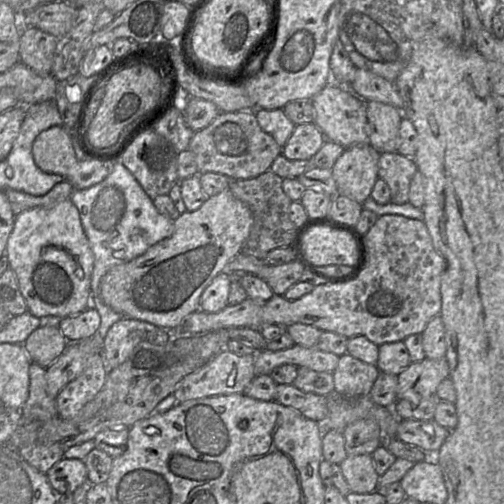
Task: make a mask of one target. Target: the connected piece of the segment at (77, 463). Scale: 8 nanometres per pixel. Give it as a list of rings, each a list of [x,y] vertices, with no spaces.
[[[62,458],[46,473],[46,477],[59,493],[73,493],[87,480],[87,469],[83,460]]]

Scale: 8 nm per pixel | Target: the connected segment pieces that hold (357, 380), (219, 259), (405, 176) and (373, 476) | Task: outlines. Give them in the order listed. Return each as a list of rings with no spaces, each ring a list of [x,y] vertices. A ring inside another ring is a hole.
[[[345,353],[332,373],[334,392],[348,397],[368,395],[379,373],[375,365]]]
[[[227,188],[209,197],[196,211],[180,214],[173,221],[173,225],[174,231],[171,236],[152,245],[144,254],[133,260],[113,266],[101,278],[99,286],[101,301],[123,318],[145,321],[164,330],[177,328],[186,316],[199,309],[203,291],[241,252],[253,225],[253,214],[249,207],[235,198],[230,188]]]
[[[381,153],[378,160],[378,176],[390,188],[391,202],[405,204],[408,202],[409,188],[417,166],[412,157],[395,153]]]
[[[347,455],[339,466],[352,493],[367,494],[377,490],[380,476],[371,455]]]

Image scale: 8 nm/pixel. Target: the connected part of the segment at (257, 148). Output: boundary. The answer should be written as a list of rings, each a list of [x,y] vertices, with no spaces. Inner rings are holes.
[[[237,111],[221,112],[207,127],[194,132],[188,150],[195,156],[198,174],[213,172],[226,175],[231,180],[245,180],[270,170],[282,147],[261,129],[255,112]]]

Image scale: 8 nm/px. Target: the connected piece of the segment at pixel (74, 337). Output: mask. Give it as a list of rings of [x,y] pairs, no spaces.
[[[88,307],[83,312],[57,320],[61,334],[69,342],[91,338],[100,325],[100,316],[93,307]]]

